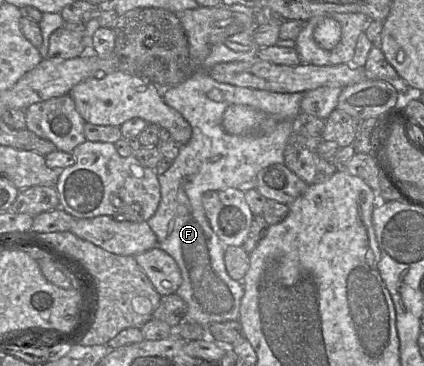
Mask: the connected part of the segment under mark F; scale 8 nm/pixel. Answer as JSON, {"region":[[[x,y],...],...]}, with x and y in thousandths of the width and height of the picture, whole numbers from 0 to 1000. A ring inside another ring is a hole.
{"region":[[[514,120],[476,172],[479,189],[460,194],[441,219],[384,243],[387,276],[420,303],[448,339],[453,372],[443,391],[427,396],[420,426],[406,440],[403,456],[373,478],[380,546],[366,585],[347,601],[349,615],[370,645],[370,672],[403,697],[417,716],[429,754],[429,773],[415,801],[441,831],[439,874],[491,893],[505,880],[561,874],[566,831],[575,806],[571,770],[550,765],[535,746],[528,691],[535,669],[500,628],[476,557],[479,530],[488,522],[526,522],[540,514],[583,522],[604,514],[606,475],[620,459],[642,448],[670,448],[670,410],[682,372],[691,363],[689,325],[708,309],[708,281],[717,254],[651,254],[632,246],[599,243],[519,227],[498,213],[488,197],[505,178],[524,169],[590,167],[606,153],[606,134],[590,142],[550,139],[528,120]],[[545,284],[587,287],[616,301],[653,331],[649,347],[632,363],[545,369],[528,358],[524,320]]]}

